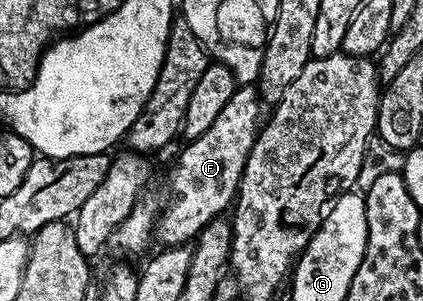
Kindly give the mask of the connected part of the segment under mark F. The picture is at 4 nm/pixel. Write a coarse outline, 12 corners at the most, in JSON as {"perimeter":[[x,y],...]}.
{"perimeter":[[236,87],[171,172],[154,239],[194,241],[232,207],[259,137],[258,87]]}

